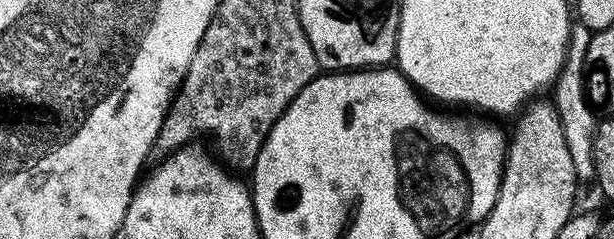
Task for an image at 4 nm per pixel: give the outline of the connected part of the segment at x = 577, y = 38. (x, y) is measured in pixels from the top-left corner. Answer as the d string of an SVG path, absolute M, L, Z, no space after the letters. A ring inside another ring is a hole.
M572 24L569 43L567 44L567 58L559 72L559 78L553 86L553 104L559 112L561 131L565 131L565 143L569 147L569 155L573 159L575 174L580 182L590 182L595 176L593 167L593 135L597 124L597 113L590 101L587 100L585 87L585 55L589 52L592 32L584 25Z

